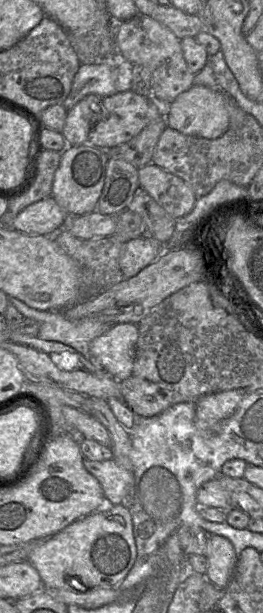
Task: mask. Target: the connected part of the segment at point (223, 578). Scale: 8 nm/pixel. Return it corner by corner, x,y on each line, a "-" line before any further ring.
211,535
208,542
207,579
217,588
226,589
233,575
238,555
233,544
225,537

